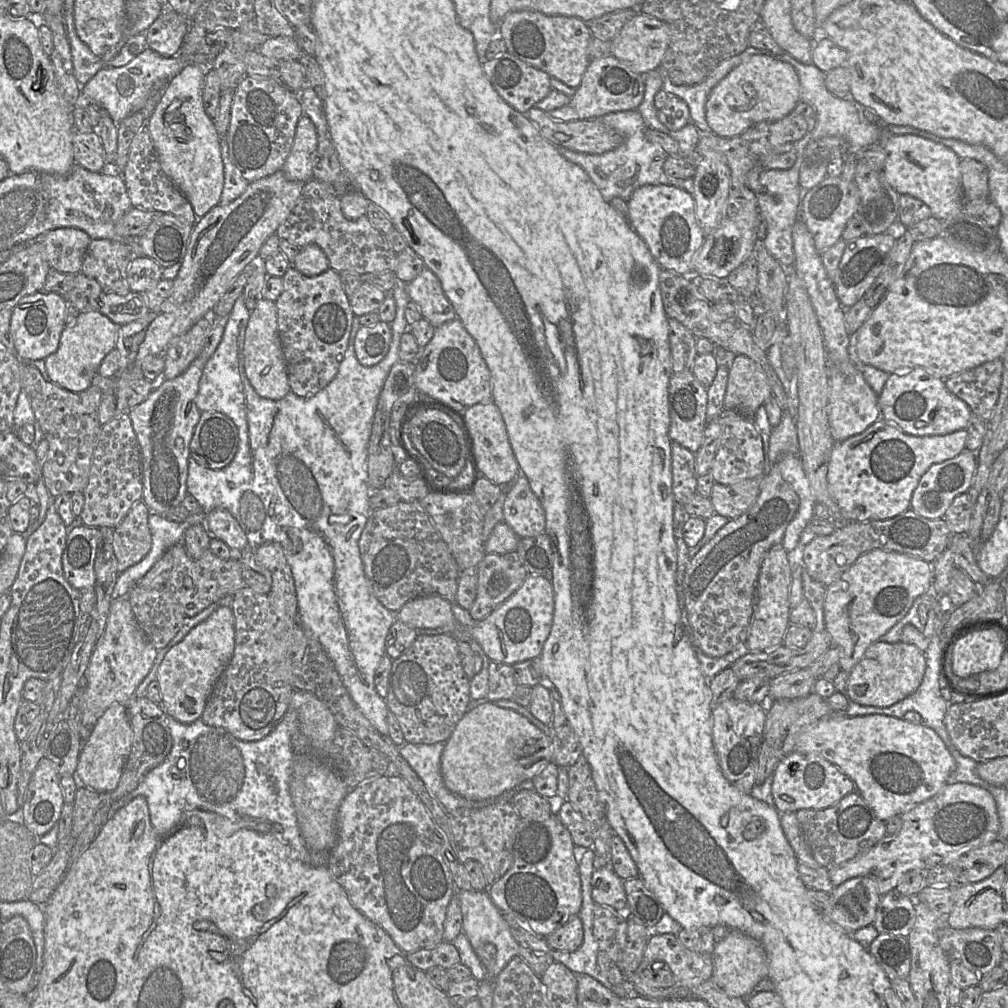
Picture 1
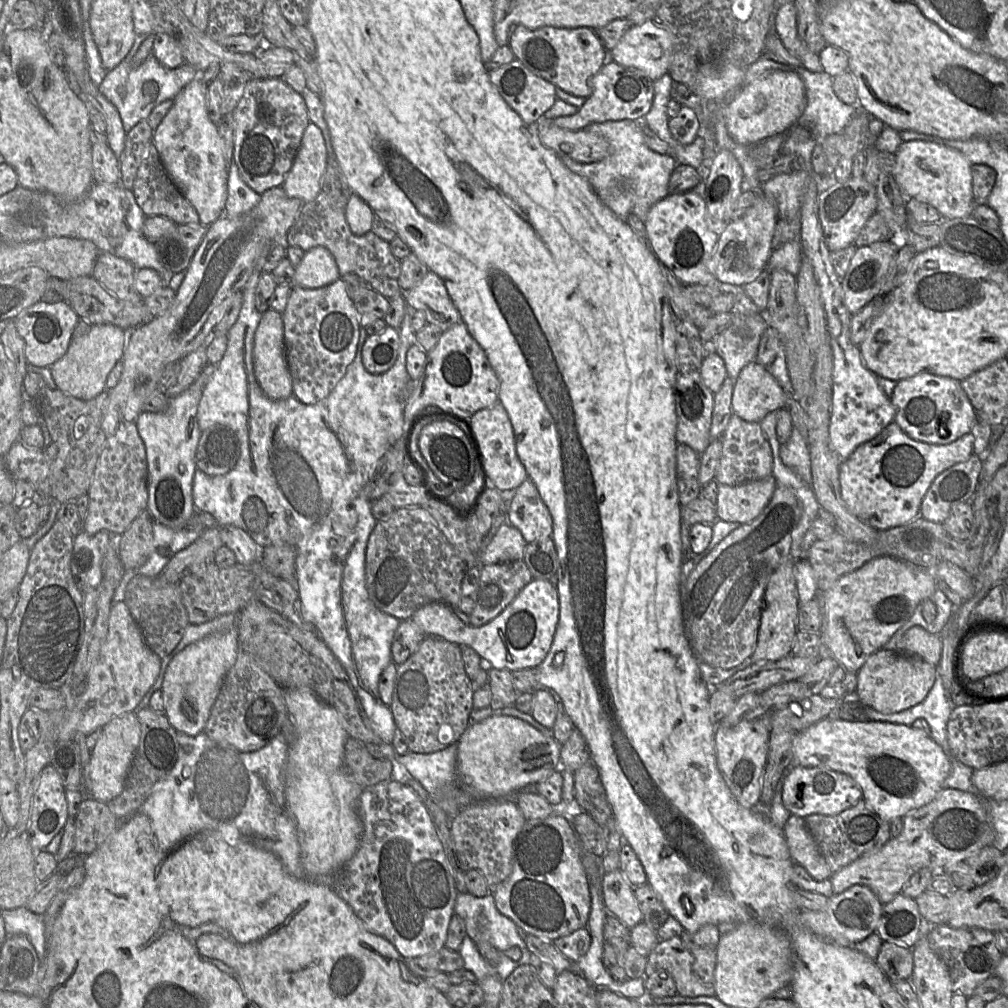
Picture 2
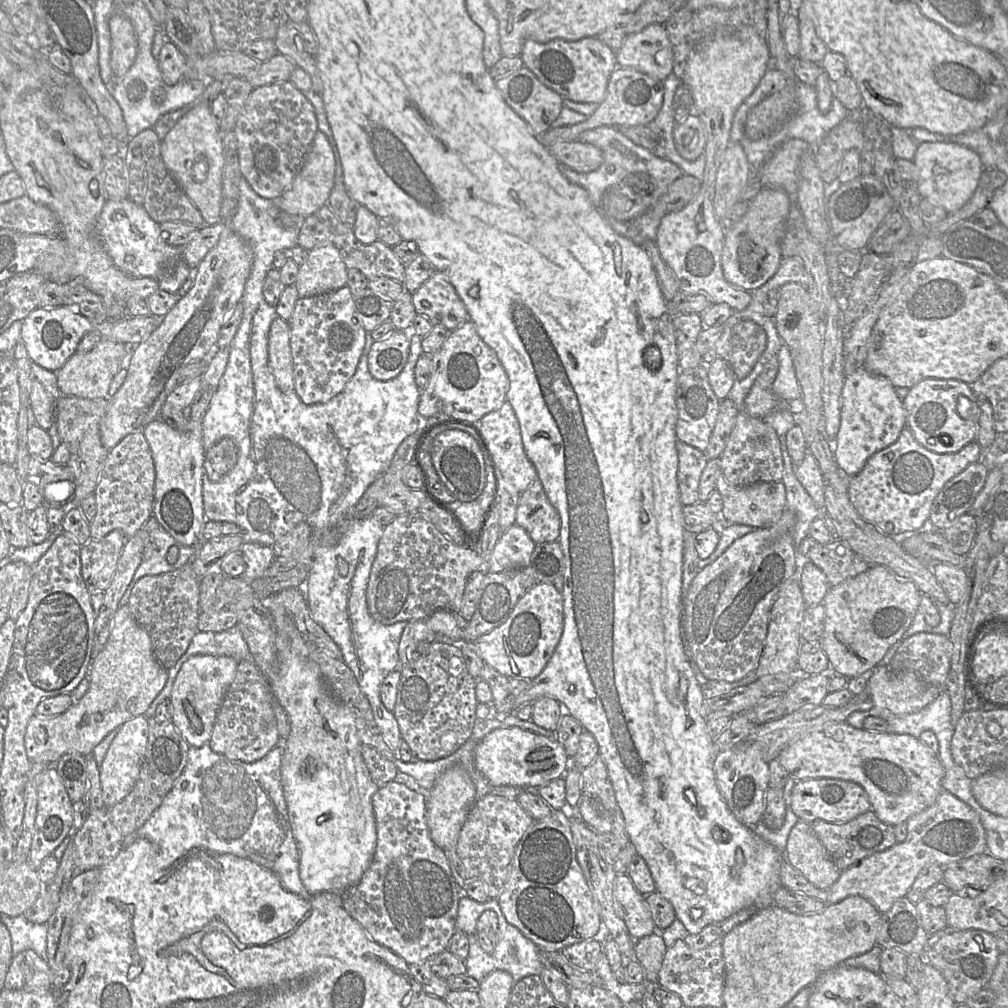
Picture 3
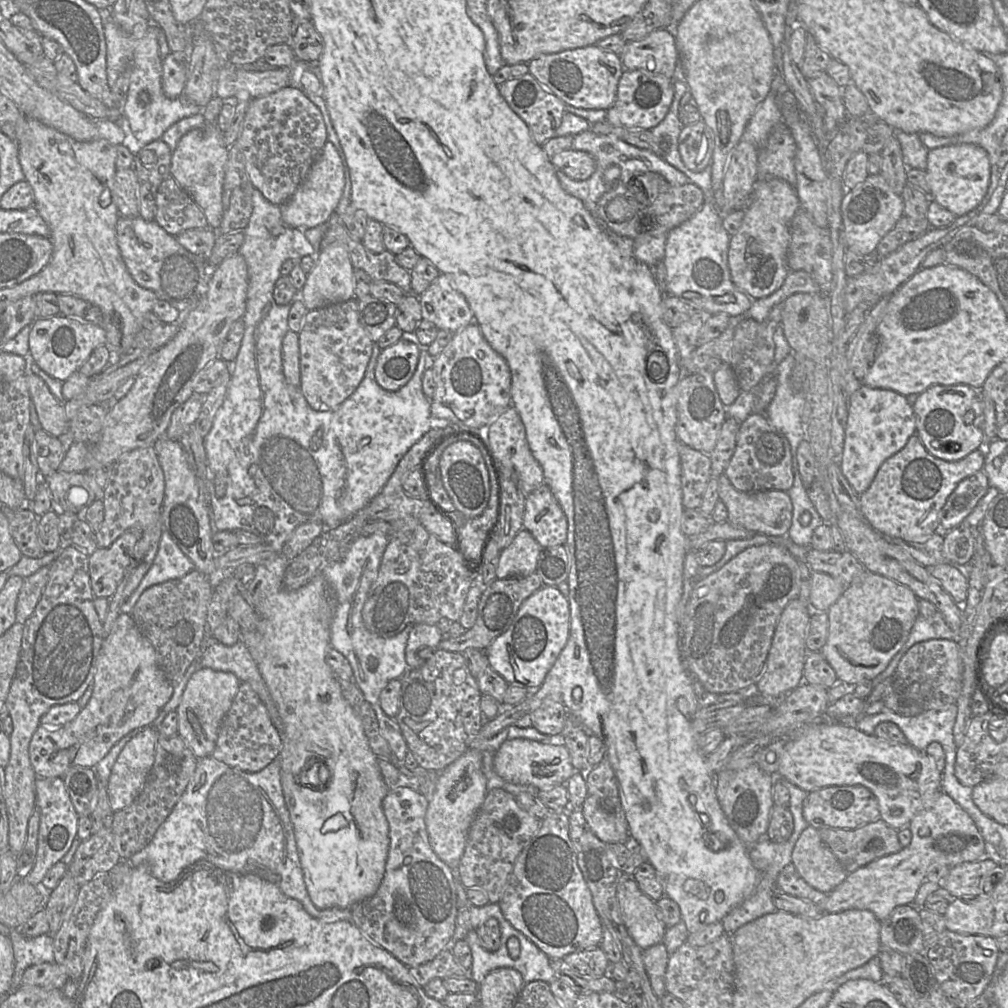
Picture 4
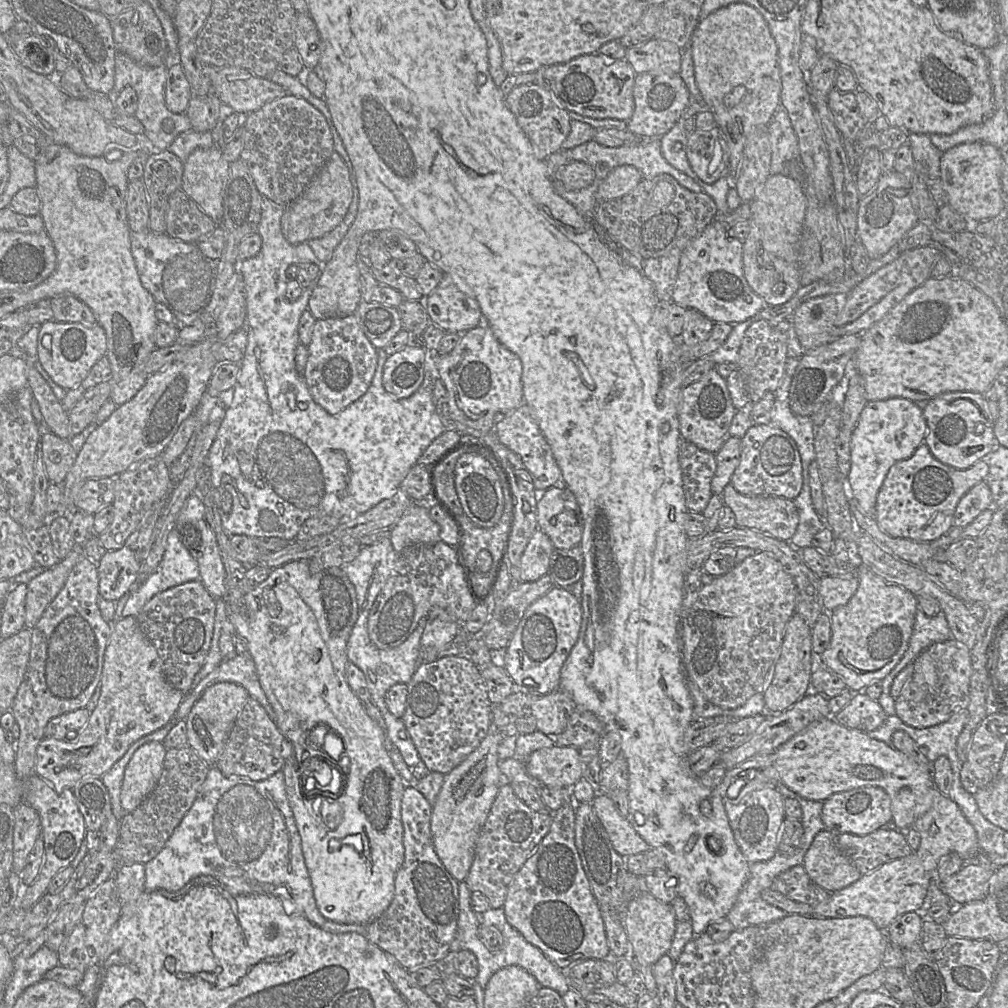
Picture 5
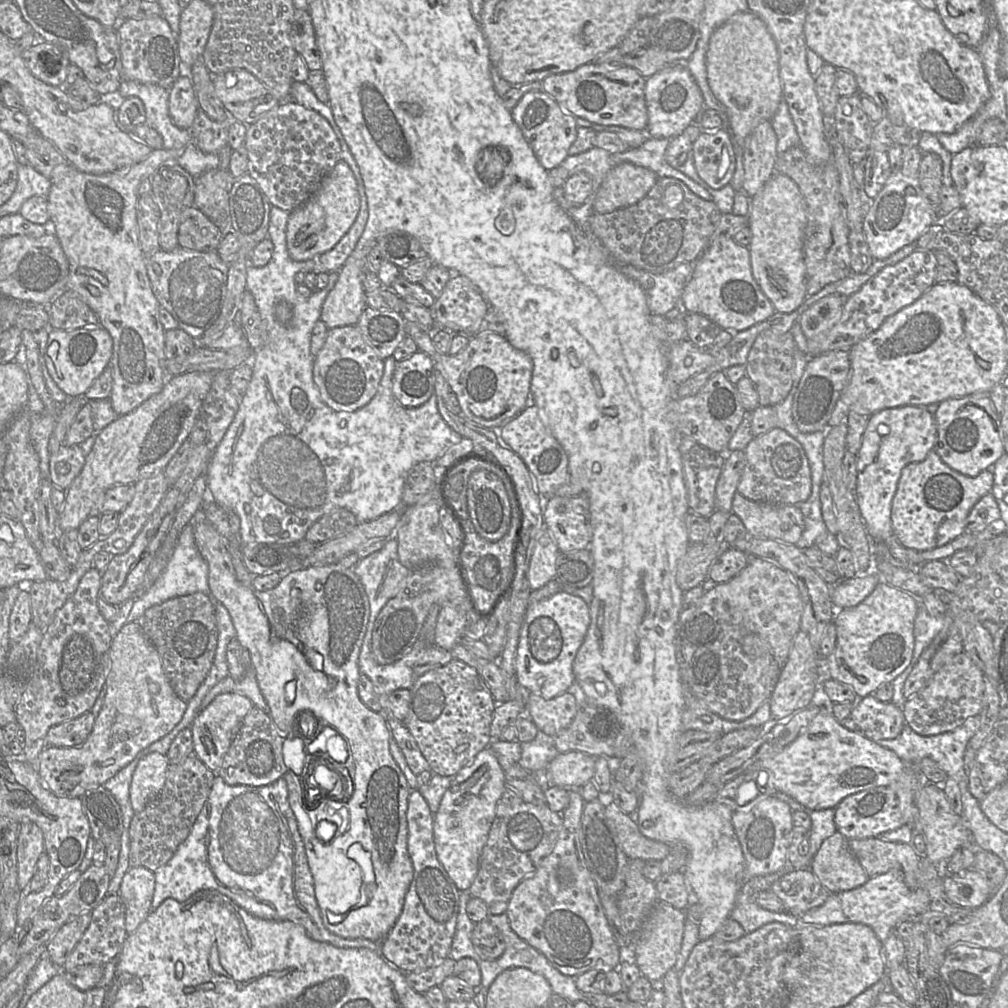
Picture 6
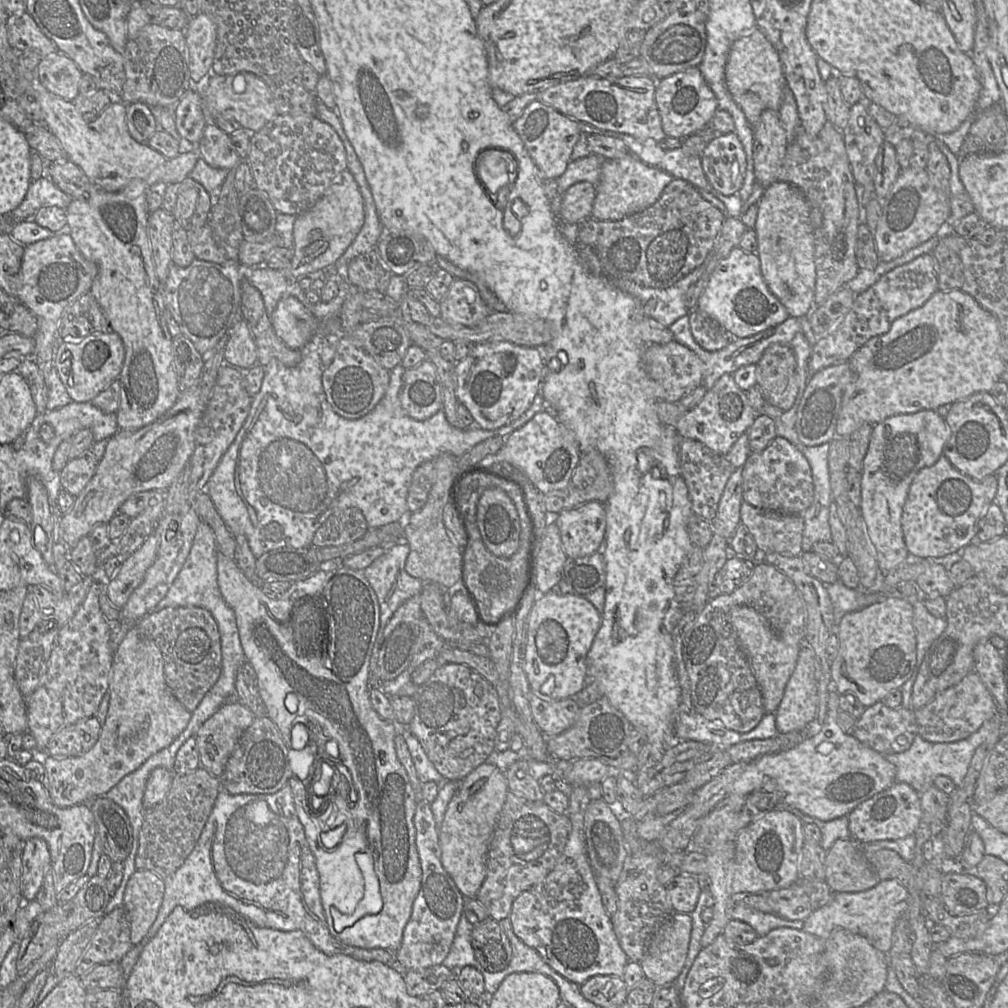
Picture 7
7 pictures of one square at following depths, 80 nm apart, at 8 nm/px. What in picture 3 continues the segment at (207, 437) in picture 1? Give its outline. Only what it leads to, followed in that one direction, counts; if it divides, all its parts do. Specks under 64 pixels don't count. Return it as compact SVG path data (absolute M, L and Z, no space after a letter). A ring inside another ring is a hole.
M223 437L205 450L203 471L213 482L220 481L238 460L238 446L230 437Z

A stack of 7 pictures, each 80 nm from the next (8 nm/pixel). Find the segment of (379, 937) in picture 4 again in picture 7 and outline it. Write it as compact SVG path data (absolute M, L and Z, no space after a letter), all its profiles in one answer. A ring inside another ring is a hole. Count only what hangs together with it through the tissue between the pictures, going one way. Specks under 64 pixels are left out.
M418 798L414 815L416 847L422 869L421 887L413 902L411 916L395 957L401 973L423 970L443 963L451 949L466 898L461 894L441 862L439 831L431 810L424 799Z

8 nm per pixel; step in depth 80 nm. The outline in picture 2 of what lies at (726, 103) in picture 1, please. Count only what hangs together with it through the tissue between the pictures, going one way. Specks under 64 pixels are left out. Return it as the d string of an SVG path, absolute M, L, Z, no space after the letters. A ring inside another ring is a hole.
M774 70L745 84L734 95L724 108L725 125L736 143L752 146L766 138L787 132L802 115L805 104L805 86L797 70Z

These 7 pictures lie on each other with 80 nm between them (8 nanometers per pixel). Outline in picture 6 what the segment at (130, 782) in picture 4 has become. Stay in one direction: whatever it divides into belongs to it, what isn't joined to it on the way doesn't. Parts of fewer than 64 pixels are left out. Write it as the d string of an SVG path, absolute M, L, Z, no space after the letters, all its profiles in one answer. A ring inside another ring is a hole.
M151 752L138 762L130 783L130 801L135 813L141 812L162 790L168 765L167 756L158 752Z

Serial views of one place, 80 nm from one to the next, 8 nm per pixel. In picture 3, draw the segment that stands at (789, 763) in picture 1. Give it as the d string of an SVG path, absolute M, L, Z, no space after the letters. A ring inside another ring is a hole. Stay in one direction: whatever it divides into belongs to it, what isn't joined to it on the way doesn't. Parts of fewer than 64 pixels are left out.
M816 778L795 782L791 794L791 809L799 820L809 824L815 820L843 824L869 811L871 803L867 792L855 782L832 778Z

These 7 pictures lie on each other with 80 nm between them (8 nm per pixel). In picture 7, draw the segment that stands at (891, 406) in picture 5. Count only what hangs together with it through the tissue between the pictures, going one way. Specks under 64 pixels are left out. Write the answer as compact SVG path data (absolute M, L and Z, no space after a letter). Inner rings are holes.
M934 410L890 416L883 422L872 426L869 446L861 471L860 513L867 529L868 548L871 552L874 552L875 548L878 566L884 574L902 563L910 554L905 545L901 526L901 516L910 485L920 469L934 465L943 455L944 446L950 435L951 431L945 418Z

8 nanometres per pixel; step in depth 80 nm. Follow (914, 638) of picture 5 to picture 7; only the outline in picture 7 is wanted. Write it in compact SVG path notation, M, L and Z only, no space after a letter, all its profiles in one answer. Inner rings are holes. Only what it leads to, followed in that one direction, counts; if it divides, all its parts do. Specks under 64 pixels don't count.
M904 596L913 608L913 625L916 635L916 666L919 669L926 652L931 644L943 633L947 626L945 618L937 618L931 615L924 605L924 597Z

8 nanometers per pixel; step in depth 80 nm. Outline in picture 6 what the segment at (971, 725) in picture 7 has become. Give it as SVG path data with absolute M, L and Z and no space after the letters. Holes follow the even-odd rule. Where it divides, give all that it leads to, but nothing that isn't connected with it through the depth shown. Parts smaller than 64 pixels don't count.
M964 652L956 654L943 664L923 689L905 701L902 707L905 725L908 725L913 731L924 736L952 731L961 726L969 717L980 713L983 707L984 693L985 675L983 672L967 654Z

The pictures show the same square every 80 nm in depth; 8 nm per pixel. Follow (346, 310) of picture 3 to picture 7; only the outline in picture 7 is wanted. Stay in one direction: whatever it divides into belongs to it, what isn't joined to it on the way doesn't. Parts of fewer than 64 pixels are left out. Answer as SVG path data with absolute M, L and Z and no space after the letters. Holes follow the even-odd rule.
M344 335L339 339L332 363L322 374L327 401L339 415L349 419L361 418L372 411L384 396L390 383L390 372Z

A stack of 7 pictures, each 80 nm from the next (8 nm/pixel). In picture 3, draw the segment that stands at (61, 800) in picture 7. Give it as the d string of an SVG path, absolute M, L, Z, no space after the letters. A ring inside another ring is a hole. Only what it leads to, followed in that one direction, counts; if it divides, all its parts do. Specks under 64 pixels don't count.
M119 606L113 618L109 638L106 644L103 646L97 658L92 663L92 668L89 673L89 688L87 692L84 694L84 696L76 703L73 703L62 714L54 715L54 716L39 716L35 714L29 720L24 736L25 749L29 760L31 762L55 763L61 755L69 751L77 751L83 756L92 755L93 749L110 732L117 730L123 723L125 723L126 721L128 721L133 717L136 717L138 715L145 715L145 713L150 708L153 701L156 699L156 697L161 693L161 691L165 687L167 680L168 680L167 670L160 664L160 662L156 658L153 652L151 640L148 633L137 623L128 606Z

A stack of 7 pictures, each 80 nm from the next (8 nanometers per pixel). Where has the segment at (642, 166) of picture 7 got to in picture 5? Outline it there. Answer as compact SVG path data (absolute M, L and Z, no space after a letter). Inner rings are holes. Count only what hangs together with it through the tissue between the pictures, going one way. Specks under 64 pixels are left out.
M629 165L614 168L600 184L596 198L597 202L622 197L634 190L643 179L640 172Z

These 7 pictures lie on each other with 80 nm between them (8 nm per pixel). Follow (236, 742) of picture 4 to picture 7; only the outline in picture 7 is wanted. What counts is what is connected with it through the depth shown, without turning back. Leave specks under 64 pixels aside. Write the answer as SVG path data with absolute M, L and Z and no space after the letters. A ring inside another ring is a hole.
M255 717L240 737L219 777L222 787L230 794L274 794L294 777L288 759L288 748L272 720Z

